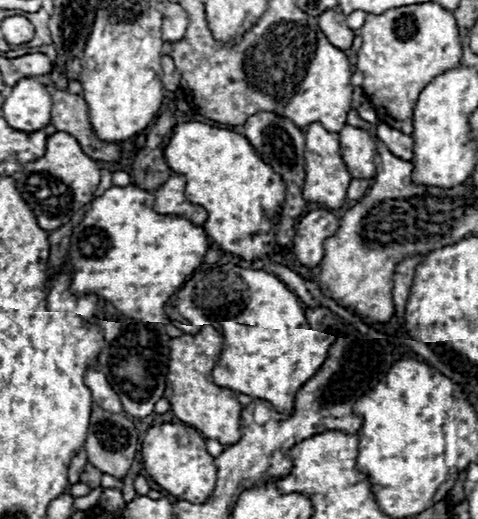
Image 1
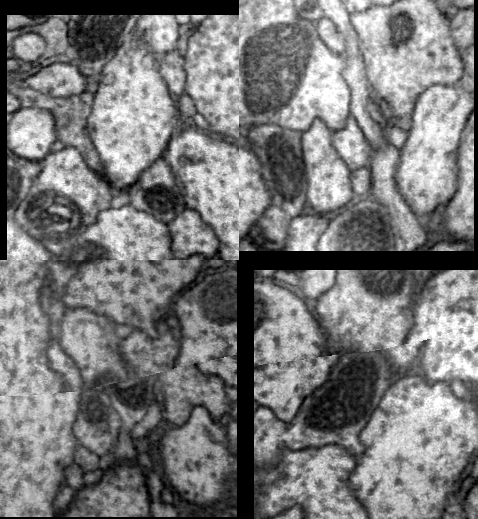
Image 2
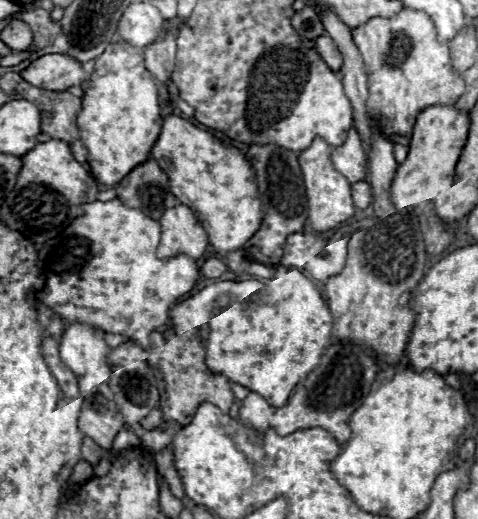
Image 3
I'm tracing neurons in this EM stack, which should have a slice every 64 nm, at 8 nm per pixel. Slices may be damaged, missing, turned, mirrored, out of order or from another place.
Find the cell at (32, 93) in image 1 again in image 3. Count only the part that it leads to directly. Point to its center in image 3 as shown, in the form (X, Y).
(14, 129)

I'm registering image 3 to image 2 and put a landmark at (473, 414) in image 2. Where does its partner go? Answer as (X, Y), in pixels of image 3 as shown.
(463, 398)

